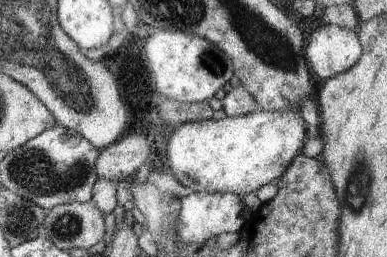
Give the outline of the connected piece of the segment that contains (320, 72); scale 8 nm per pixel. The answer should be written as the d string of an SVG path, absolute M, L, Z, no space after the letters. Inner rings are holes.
M324 25L310 36L305 57L311 74L326 80L346 72L362 56L357 30Z

